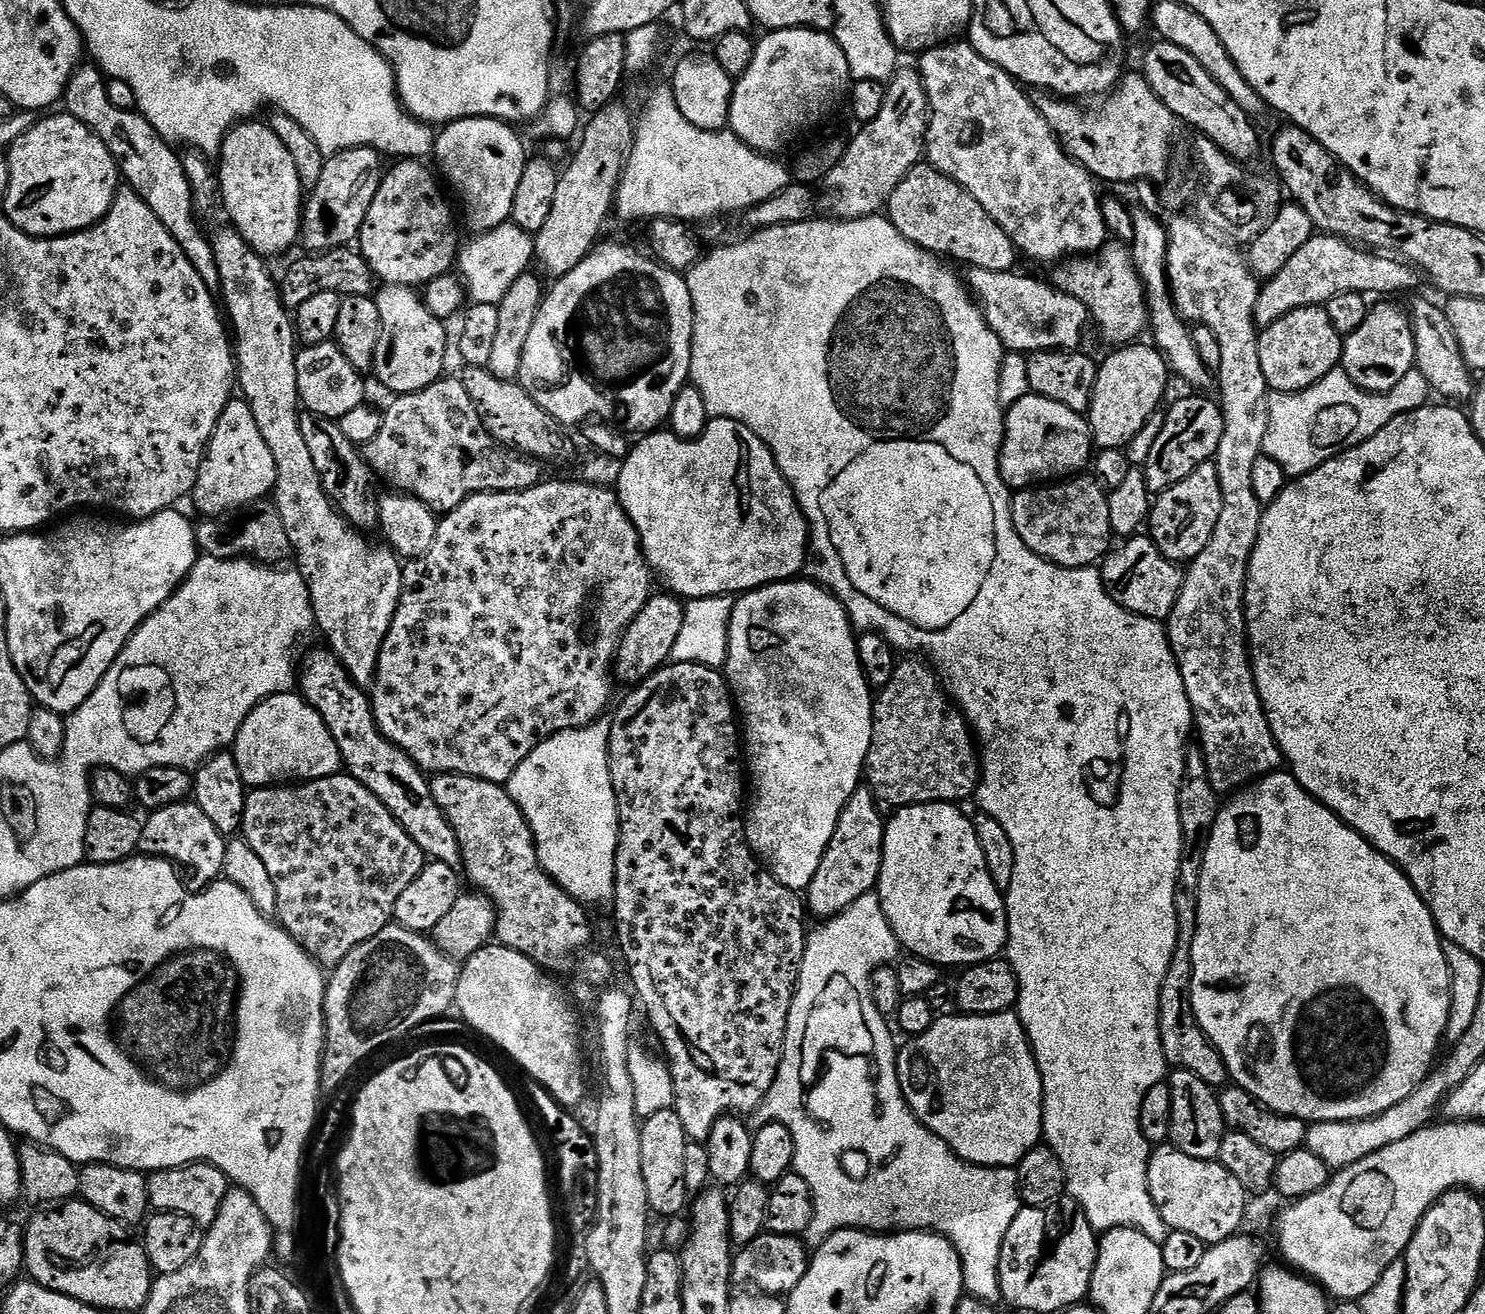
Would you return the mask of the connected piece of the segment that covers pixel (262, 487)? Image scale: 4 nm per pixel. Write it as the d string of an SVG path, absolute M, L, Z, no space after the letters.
M243 398L229 400L222 410L222 418L218 418L218 426L200 464L194 489L197 510L204 512L200 514L205 517L232 514L265 499L275 486L274 454L270 454L270 446L266 446L258 422L254 422L254 410L250 410Z

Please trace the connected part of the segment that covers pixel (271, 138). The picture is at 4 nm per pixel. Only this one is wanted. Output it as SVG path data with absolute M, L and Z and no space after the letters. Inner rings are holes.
M241 122L229 132L218 157L218 196L222 208L228 211L231 227L246 238L249 246L265 258L280 256L283 252L298 244L300 240L300 221L306 203L306 188L298 178L298 170L294 166L294 158L290 158L290 150L282 146L278 134L270 130L267 123Z

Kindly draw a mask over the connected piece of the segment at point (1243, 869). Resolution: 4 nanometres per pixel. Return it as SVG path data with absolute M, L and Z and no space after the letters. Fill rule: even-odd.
M1277 770L1259 780L1247 785L1235 797L1233 804L1225 803L1221 807L1218 818L1212 827L1210 842L1204 851L1204 859L1199 861L1200 885L1196 888L1196 932L1191 933L1192 937L1192 1005L1194 1014L1202 1026L1202 1030L1208 1035L1208 1041L1222 1054L1222 1058L1228 1067L1228 1075L1231 1083L1238 1088L1246 1089L1255 1100L1265 1104L1272 1112L1281 1112L1287 1116L1297 1116L1300 1120L1317 1124L1318 1122L1342 1122L1343 1120L1365 1120L1371 1116L1382 1114L1390 1110L1390 1106L1398 1106L1402 1098L1410 1098L1414 1089L1419 1088L1422 1081L1428 1077L1428 1073L1434 1067L1437 1059L1436 1051L1440 1048L1440 1040L1445 1039L1448 1030L1448 1019L1450 1018L1450 994L1452 993L1452 979L1450 970L1446 966L1446 954L1444 953L1444 940L1440 931L1436 929L1434 918L1422 902L1422 898L1414 890L1414 886L1404 877L1403 872L1392 863L1388 857L1383 856L1379 850L1372 847L1368 841L1362 839L1349 824L1338 819L1335 814L1314 799L1299 782L1292 777L1291 771Z

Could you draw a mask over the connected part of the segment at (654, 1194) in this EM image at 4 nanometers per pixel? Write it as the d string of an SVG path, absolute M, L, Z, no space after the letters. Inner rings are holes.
M675 1107L658 1110L658 1114L647 1117L640 1125L642 1138L642 1178L646 1178L646 1198L653 1213L667 1218L676 1218L680 1211L690 1204L690 1193L686 1178L682 1178L682 1169L686 1155L686 1146L690 1143L682 1118L678 1118Z

